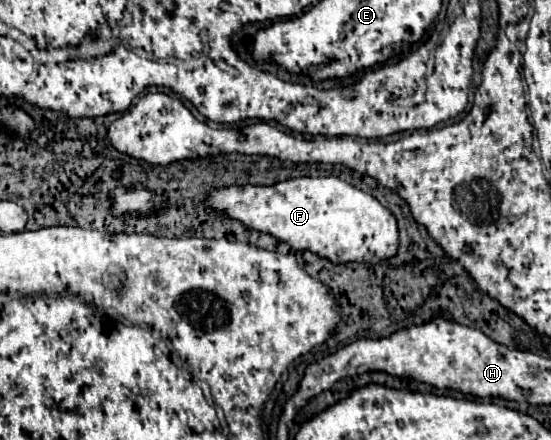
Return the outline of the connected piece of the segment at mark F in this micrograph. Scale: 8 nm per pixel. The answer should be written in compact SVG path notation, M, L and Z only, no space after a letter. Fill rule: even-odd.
M300 177L270 187L226 187L210 193L206 203L242 221L250 229L266 231L294 249L306 249L334 263L378 263L398 253L398 223L376 197L338 177Z

